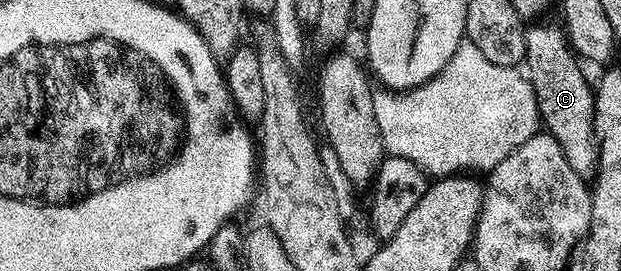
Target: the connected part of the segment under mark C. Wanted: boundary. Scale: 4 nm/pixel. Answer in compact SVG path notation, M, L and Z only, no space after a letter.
M532 28L526 32L526 75L538 102L540 123L562 146L570 170L586 182L595 181L600 167L600 146L596 134L596 98L593 85L582 78L580 60L568 37L556 28Z

